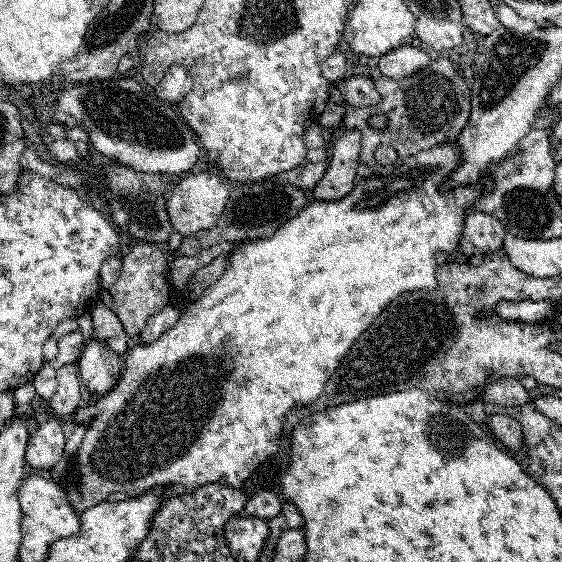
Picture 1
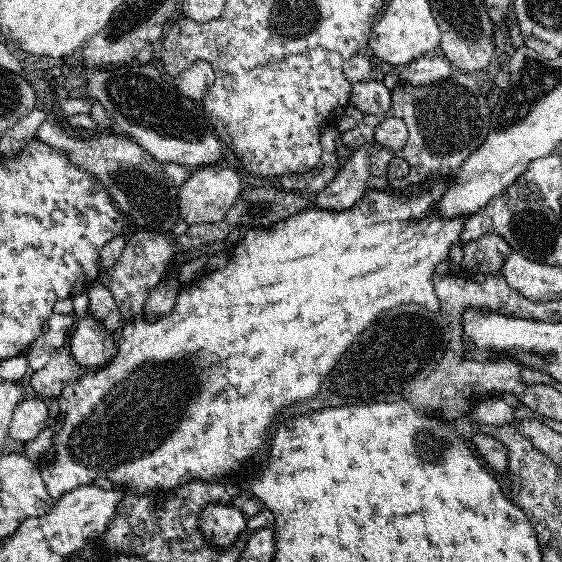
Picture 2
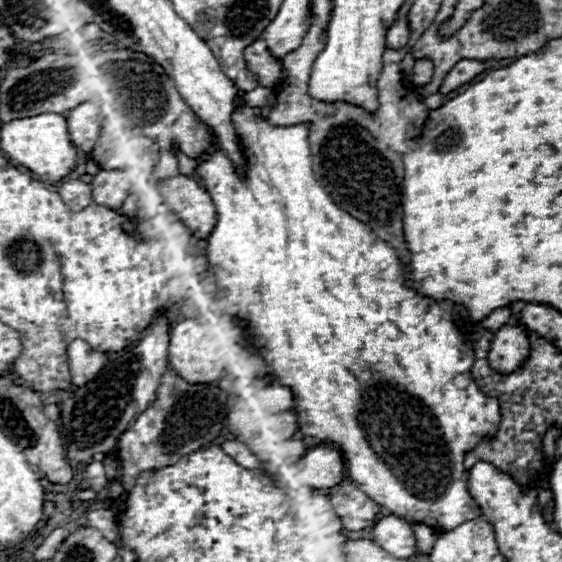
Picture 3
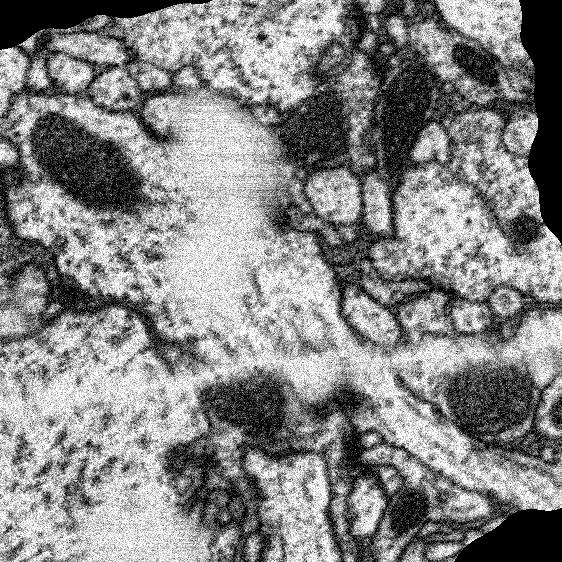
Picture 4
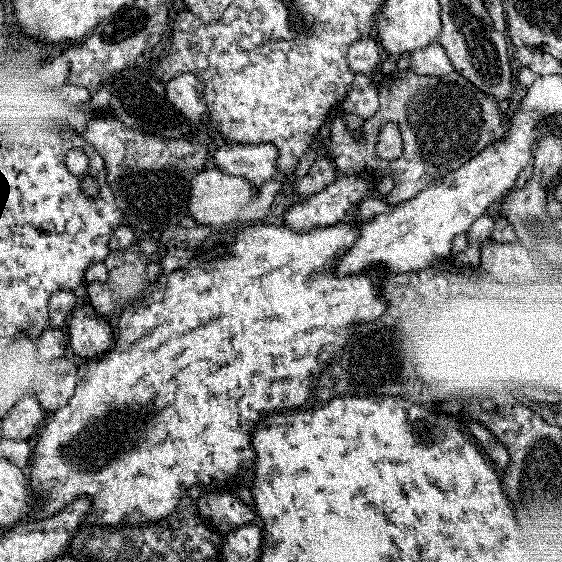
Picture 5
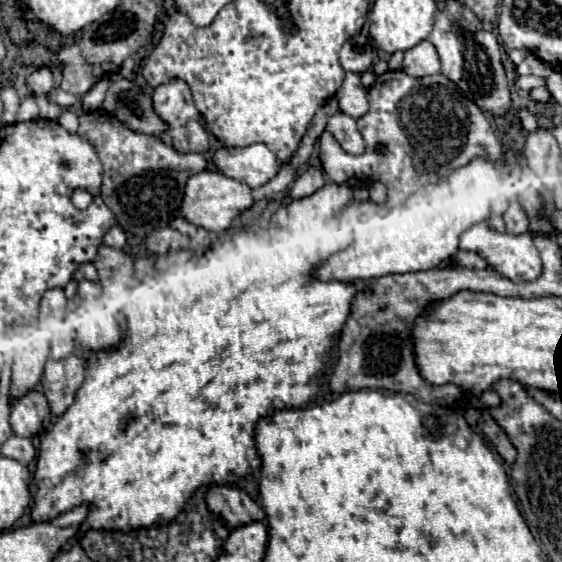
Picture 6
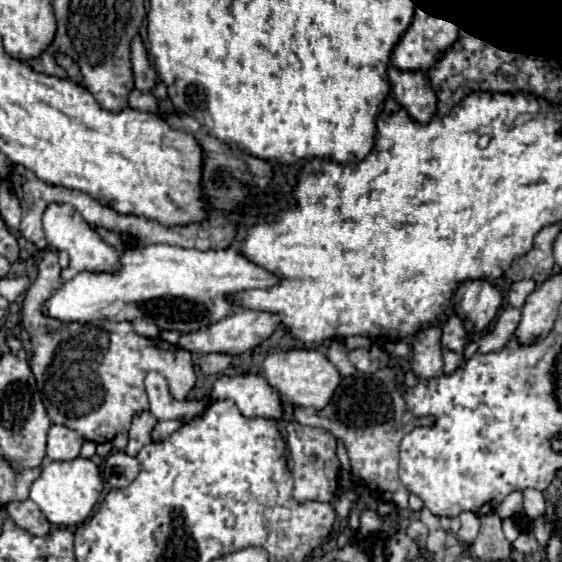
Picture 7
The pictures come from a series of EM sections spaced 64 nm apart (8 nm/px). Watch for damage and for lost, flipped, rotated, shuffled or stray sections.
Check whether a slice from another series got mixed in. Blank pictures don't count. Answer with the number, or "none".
none

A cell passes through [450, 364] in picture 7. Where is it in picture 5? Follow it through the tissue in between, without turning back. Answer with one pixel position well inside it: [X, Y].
[98, 272]

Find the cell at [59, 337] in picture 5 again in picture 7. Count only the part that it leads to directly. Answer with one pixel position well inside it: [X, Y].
[518, 292]

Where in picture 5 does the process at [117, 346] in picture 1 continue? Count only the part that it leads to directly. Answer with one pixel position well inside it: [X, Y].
[100, 296]

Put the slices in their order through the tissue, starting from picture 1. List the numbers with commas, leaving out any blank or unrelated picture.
1, 2, 3, 4, 5, 6, 7

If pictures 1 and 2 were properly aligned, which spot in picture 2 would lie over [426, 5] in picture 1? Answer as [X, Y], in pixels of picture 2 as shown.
[453, 21]

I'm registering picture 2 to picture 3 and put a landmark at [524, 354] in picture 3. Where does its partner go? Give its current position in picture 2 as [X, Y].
[218, 534]

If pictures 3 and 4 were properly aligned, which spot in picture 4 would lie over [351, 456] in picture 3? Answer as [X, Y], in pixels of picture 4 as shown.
[138, 136]

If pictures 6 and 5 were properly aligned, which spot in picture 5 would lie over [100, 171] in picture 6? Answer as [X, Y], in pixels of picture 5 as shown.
[110, 169]

